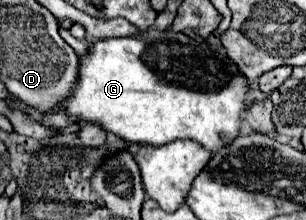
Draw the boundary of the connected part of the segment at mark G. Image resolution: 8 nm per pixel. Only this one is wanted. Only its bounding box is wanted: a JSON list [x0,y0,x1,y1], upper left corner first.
[64,28,248,152]

